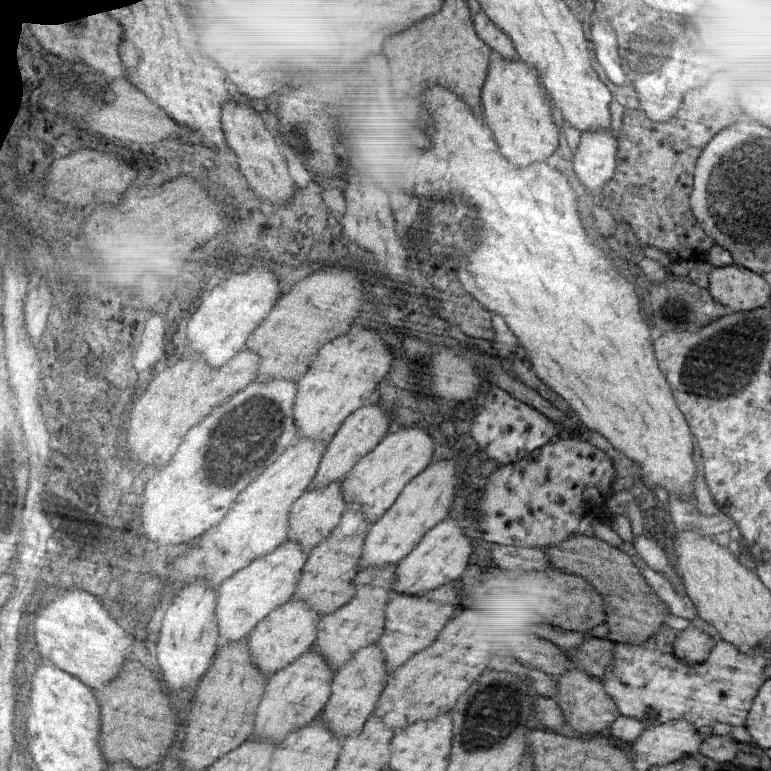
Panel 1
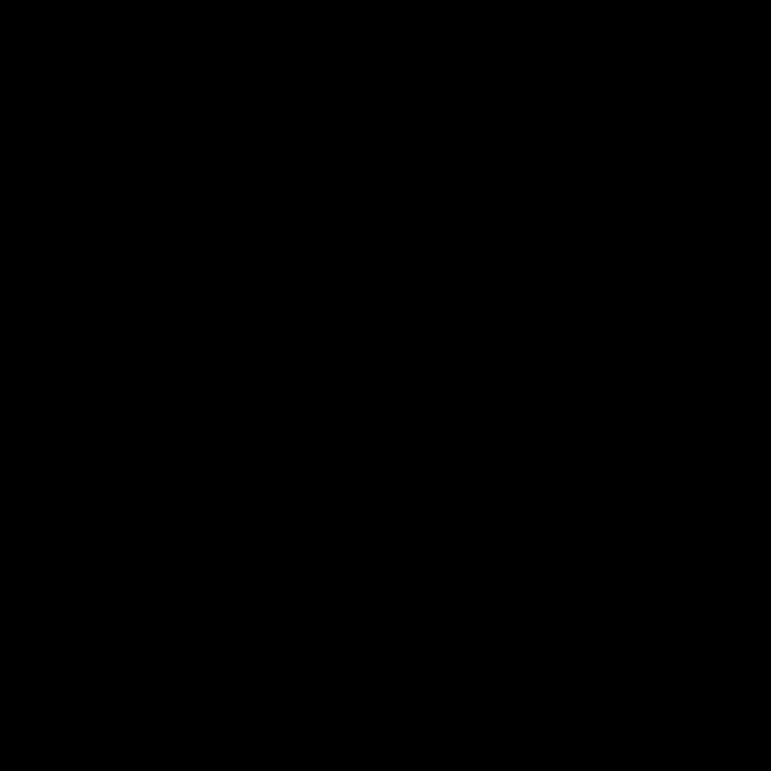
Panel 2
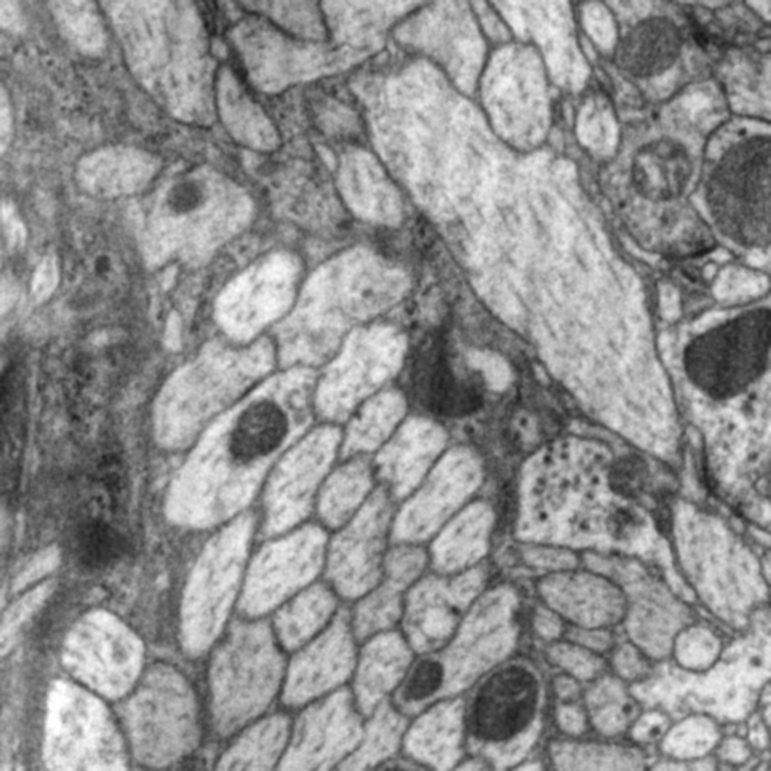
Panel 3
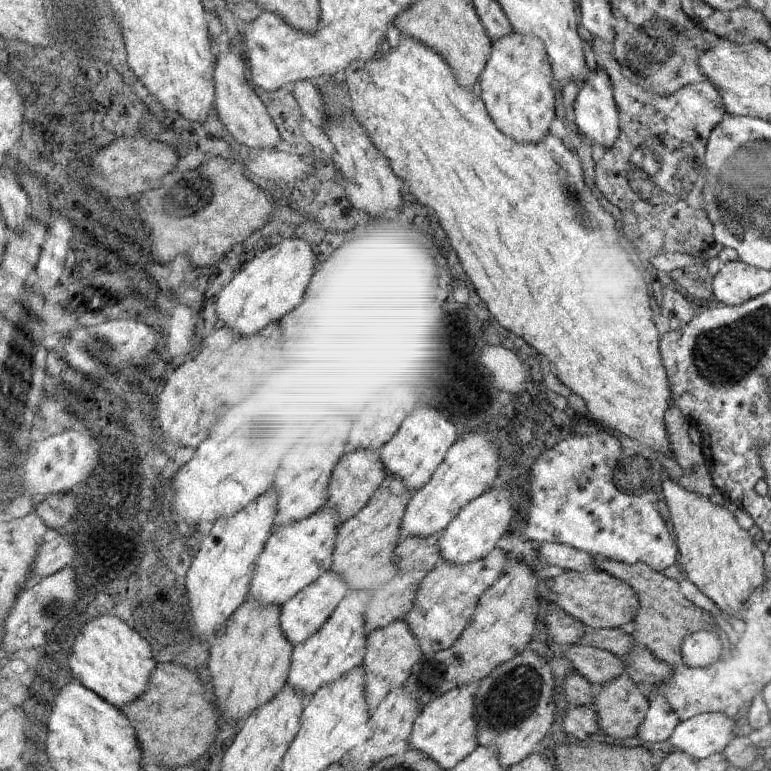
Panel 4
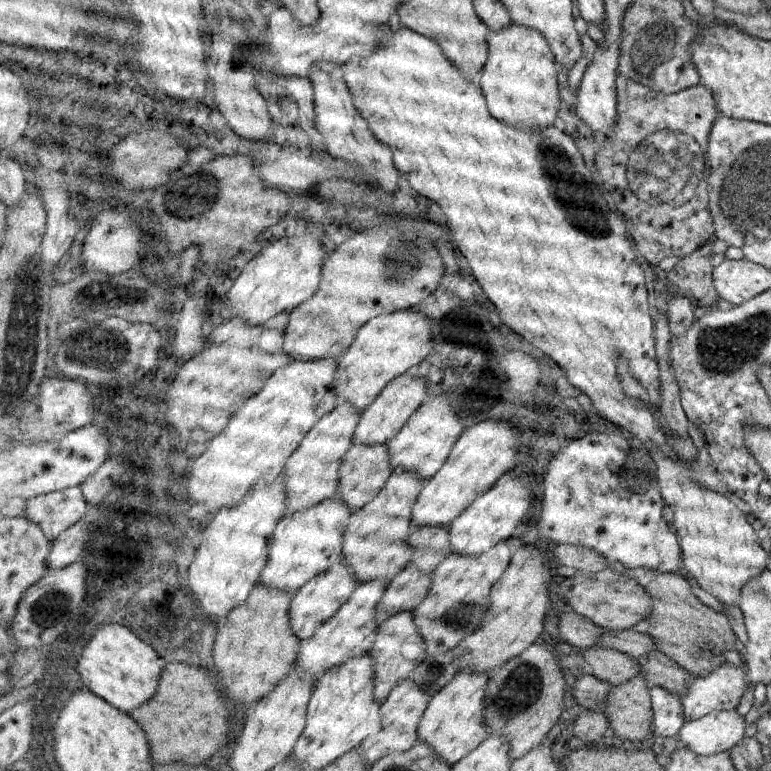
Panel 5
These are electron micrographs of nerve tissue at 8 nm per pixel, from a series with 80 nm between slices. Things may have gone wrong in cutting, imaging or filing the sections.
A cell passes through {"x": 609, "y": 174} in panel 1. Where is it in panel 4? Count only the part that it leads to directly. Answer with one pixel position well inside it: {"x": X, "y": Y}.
{"x": 598, "y": 117}

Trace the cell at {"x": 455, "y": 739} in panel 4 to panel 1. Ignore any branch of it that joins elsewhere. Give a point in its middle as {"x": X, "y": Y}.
{"x": 423, "y": 752}

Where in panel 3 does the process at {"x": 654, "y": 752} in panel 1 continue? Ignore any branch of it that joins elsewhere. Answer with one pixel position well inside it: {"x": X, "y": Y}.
{"x": 698, "y": 737}

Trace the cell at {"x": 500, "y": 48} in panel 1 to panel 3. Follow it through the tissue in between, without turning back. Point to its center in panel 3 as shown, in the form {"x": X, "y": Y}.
{"x": 497, "y": 31}

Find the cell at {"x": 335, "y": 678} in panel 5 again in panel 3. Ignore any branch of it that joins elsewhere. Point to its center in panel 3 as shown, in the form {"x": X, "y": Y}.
{"x": 328, "y": 730}

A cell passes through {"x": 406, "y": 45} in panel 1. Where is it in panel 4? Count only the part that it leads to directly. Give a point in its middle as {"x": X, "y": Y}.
{"x": 445, "y": 17}

